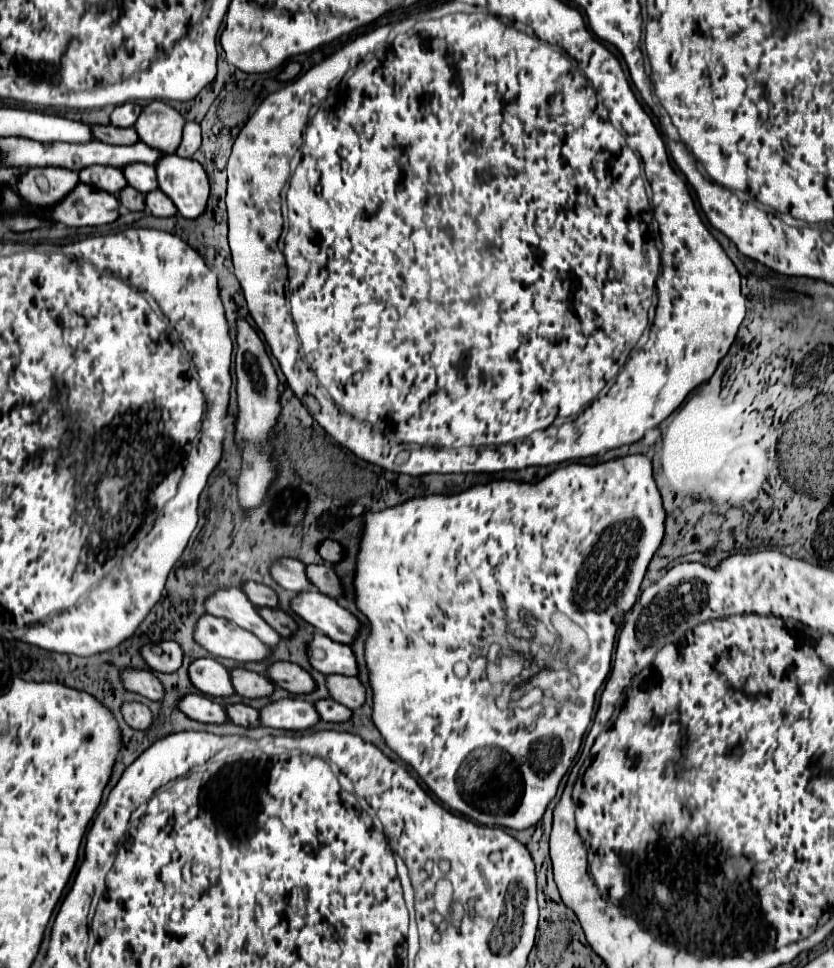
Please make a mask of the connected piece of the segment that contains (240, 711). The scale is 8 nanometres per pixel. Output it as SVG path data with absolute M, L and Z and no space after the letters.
M231 704L227 706L227 714L231 718L233 724L245 726L245 728L253 728L253 726L261 726L261 718L259 718L259 710L245 706L245 704Z

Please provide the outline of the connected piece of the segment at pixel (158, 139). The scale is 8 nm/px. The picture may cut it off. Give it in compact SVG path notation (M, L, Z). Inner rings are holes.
M151 102L143 108L135 130L139 140L151 148L163 150L165 154L175 154L181 144L181 132L185 118L165 102Z

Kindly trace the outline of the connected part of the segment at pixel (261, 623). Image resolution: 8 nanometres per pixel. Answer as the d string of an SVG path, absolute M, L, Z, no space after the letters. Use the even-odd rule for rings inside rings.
M239 588L217 590L205 602L205 610L213 616L221 616L221 618L227 618L227 620L239 624L241 628L259 636L269 646L277 646L281 642L281 636L261 618L257 606L253 606L253 602L247 598L247 594L243 594L243 590L239 590Z

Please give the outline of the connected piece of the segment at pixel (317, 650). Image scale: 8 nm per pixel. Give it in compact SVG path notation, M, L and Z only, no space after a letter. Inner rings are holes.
M315 634L309 644L309 660L311 666L323 674L343 674L357 676L357 660L353 650L347 644L333 642L323 634Z

